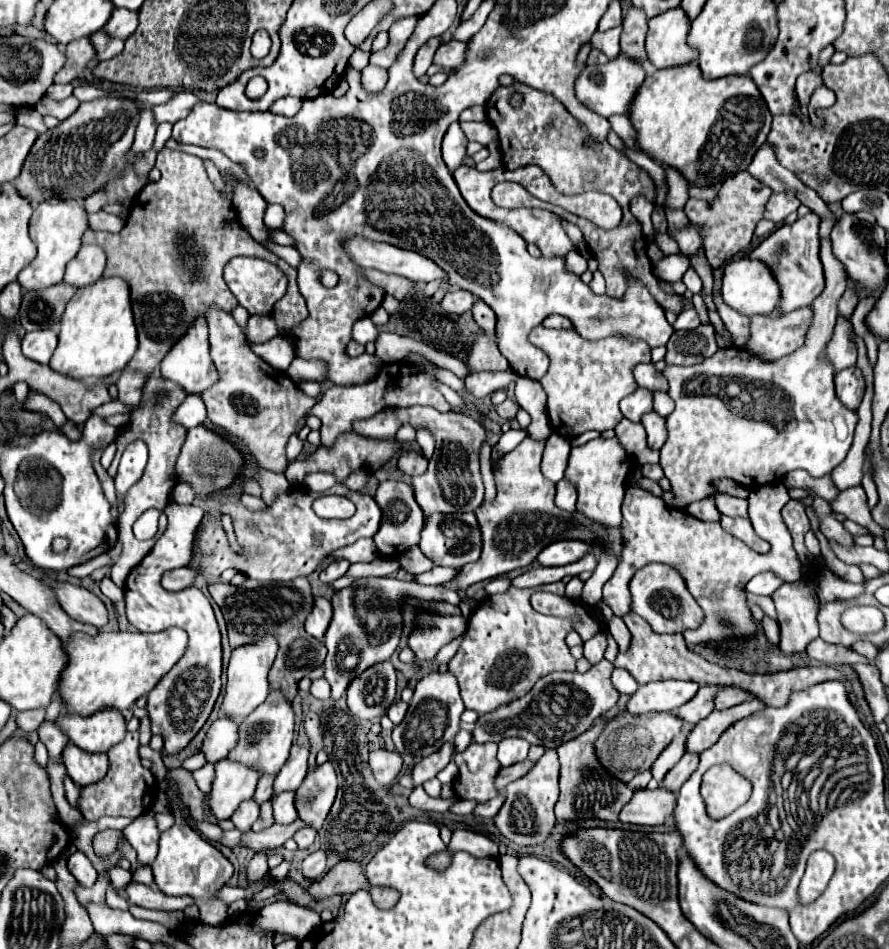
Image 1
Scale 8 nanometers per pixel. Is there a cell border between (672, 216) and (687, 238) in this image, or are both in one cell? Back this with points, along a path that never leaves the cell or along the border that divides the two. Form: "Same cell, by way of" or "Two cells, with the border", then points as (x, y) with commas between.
Two cells, with the border (669, 233), (674, 232), (680, 228), (686, 228), (686, 226), (689, 223)

